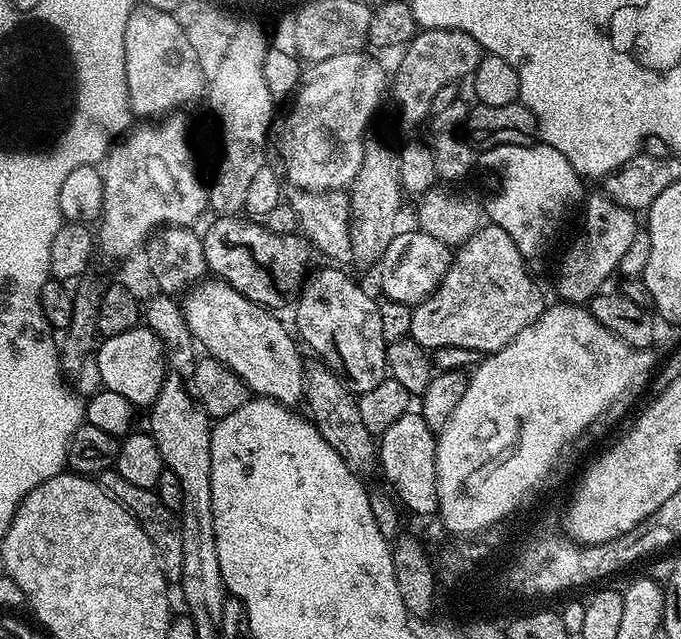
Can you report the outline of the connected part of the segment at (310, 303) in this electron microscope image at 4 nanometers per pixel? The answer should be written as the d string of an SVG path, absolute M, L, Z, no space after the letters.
M328 266L332 268L320 268L311 273L310 279L301 287L298 295L295 297L296 303L296 328L300 331L299 339L305 345L309 344L317 352L319 359L327 364L333 372L339 374L347 380L349 385L357 393L372 390L386 378L388 363L386 354L388 353L389 341L385 340L382 334L382 318L380 317L379 303L363 288L360 284L355 284L346 273L343 267Z

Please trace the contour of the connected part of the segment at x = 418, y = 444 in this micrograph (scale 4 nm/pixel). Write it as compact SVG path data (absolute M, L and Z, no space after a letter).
M410 410L402 414L396 422L391 423L386 431L378 436L378 468L384 471L388 479L387 487L394 493L395 499L405 509L409 508L416 516L428 516L438 509L438 470L436 469L436 437L437 433L424 421L419 411Z

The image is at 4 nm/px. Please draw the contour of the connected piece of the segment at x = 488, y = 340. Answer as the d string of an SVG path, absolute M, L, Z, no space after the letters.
M485 223L464 244L455 249L452 264L439 286L412 309L410 335L423 348L469 348L479 354L491 354L505 348L519 332L526 330L544 312L544 292L532 281L526 259L519 252L514 239L504 229Z

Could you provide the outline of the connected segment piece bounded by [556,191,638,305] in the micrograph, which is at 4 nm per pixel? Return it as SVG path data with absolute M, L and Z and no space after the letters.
M603 191L596 192L583 201L584 225L580 233L572 240L572 245L564 252L560 260L560 269L556 272L556 292L561 301L569 304L583 305L591 301L597 292L620 267L622 254L626 254L630 242L634 242L638 225L637 213L631 208L622 206Z

